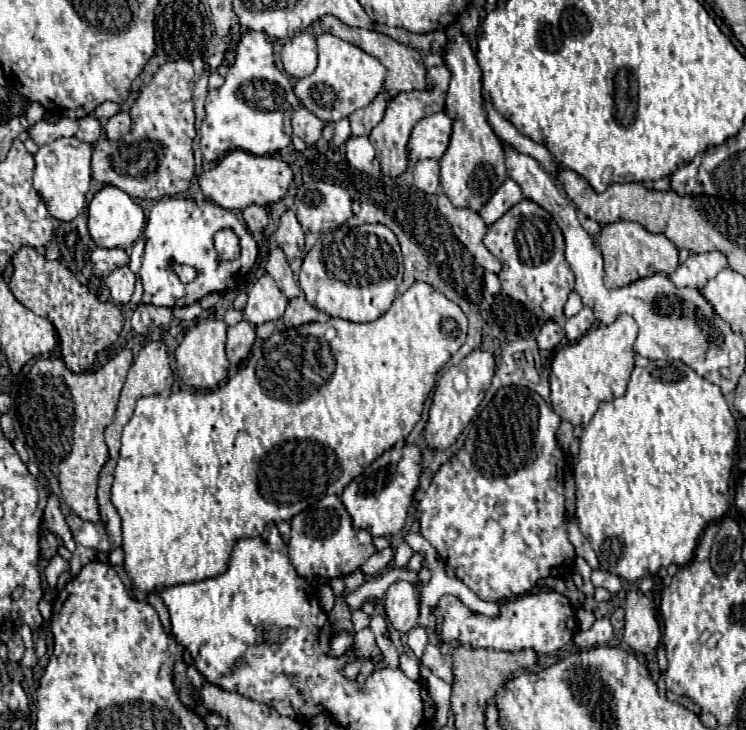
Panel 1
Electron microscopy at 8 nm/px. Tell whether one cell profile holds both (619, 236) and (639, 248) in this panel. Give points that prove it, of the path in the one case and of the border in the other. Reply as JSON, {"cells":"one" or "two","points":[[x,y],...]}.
{"cells":"one","points":[[628,243]]}

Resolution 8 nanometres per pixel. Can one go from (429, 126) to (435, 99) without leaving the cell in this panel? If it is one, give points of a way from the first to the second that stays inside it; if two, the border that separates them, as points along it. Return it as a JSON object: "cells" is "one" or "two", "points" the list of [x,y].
{"cells":"two","points":[[411,167],[407,157],[407,143],[409,137],[411,136],[412,128],[421,119],[423,119],[423,117],[432,115],[433,113],[444,111]]}

